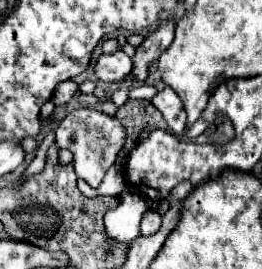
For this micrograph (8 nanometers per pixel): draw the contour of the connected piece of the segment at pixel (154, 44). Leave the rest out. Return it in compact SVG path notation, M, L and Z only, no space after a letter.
M161 21L159 27L147 35L147 39L137 47L133 55L133 69L125 79L137 79L145 81L149 65L159 59L159 55L171 45L175 35L175 23L173 21Z

